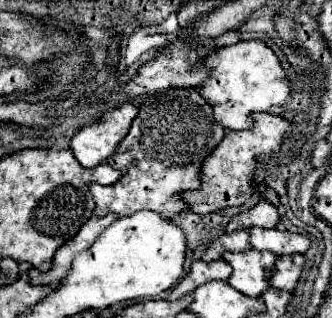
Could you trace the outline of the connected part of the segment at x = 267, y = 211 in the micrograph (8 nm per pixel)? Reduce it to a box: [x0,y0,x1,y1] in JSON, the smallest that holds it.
[226,201,278,233]

